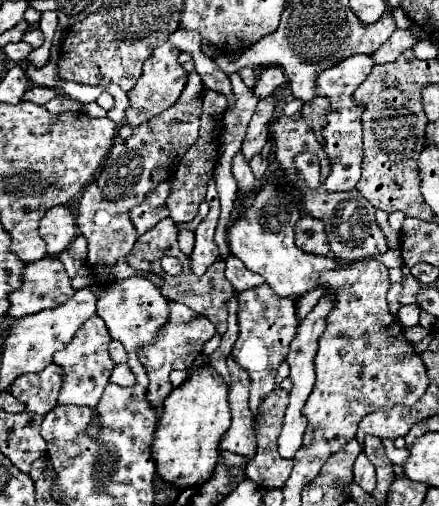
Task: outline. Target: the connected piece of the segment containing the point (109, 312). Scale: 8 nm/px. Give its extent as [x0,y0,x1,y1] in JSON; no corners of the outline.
[98,278,168,378]

